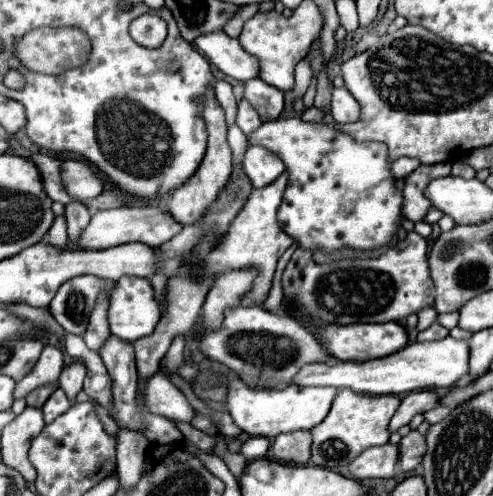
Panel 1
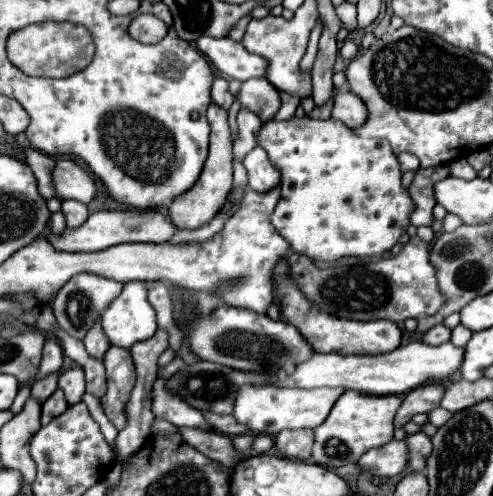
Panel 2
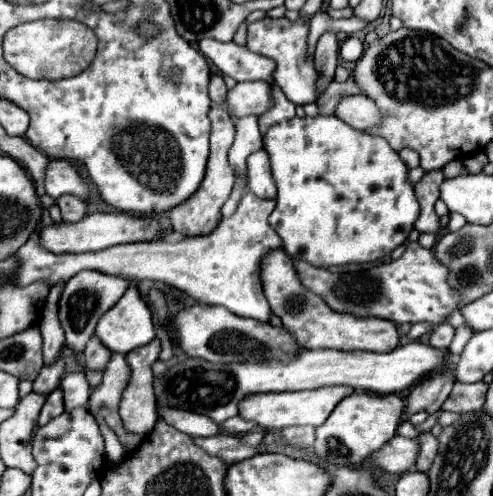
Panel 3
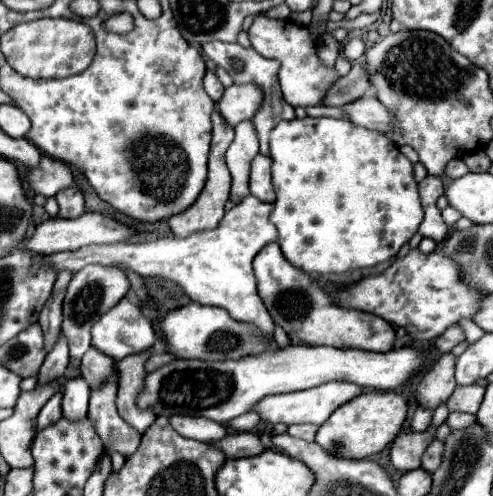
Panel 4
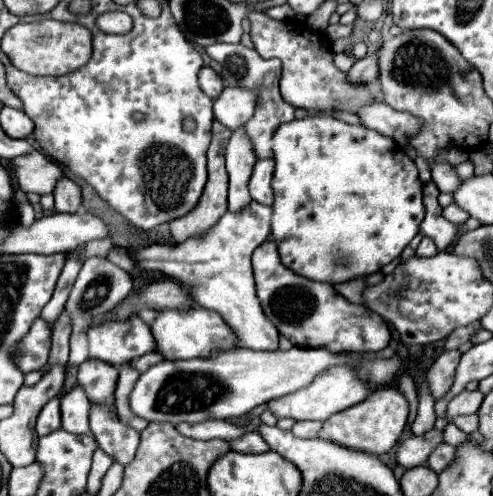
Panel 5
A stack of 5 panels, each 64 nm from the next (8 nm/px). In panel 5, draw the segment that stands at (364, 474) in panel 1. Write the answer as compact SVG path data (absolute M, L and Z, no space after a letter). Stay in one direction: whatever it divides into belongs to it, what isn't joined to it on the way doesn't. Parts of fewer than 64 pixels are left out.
M428 430L422 436L408 436L396 446L396 462L404 468L416 468L426 462L430 452L442 442L440 430Z

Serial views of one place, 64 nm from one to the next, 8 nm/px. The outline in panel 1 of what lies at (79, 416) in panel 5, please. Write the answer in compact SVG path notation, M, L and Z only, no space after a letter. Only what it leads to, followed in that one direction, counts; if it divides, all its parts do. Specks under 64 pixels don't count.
M72 362L64 366L62 376L60 376L60 388L66 392L70 400L74 400L76 394L82 390L84 376L86 376L86 366L82 362Z

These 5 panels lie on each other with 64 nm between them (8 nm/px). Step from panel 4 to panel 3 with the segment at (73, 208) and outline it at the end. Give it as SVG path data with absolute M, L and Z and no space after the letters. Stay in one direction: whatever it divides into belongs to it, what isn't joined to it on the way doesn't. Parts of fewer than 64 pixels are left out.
M60 196L58 206L62 210L64 222L78 222L86 214L86 202L78 200L76 196Z

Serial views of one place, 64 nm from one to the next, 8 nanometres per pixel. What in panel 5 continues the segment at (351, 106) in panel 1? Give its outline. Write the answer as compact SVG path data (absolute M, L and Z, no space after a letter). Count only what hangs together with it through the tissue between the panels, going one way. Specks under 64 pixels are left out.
M384 102L368 104L368 108L360 108L360 112L356 112L356 116L360 118L362 126L392 138L398 146L410 144L410 138L420 128L418 118L414 118L406 112L396 112L390 106L386 106Z

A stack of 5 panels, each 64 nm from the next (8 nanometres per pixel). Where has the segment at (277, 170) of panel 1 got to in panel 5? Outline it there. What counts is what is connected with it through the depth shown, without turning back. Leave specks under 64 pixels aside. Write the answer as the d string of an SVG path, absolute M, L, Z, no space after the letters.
M266 158L266 160L256 160L254 164L254 172L250 178L250 194L256 202L260 204L272 204L272 172L274 172L274 160Z

